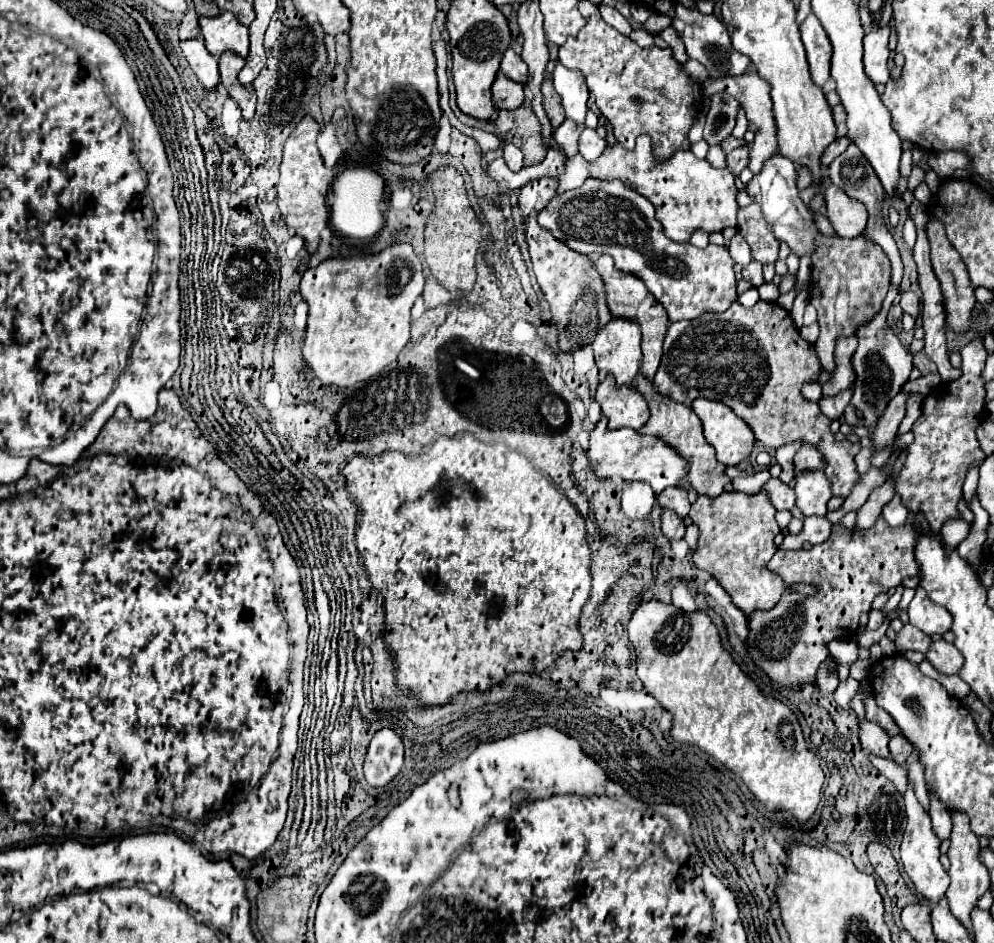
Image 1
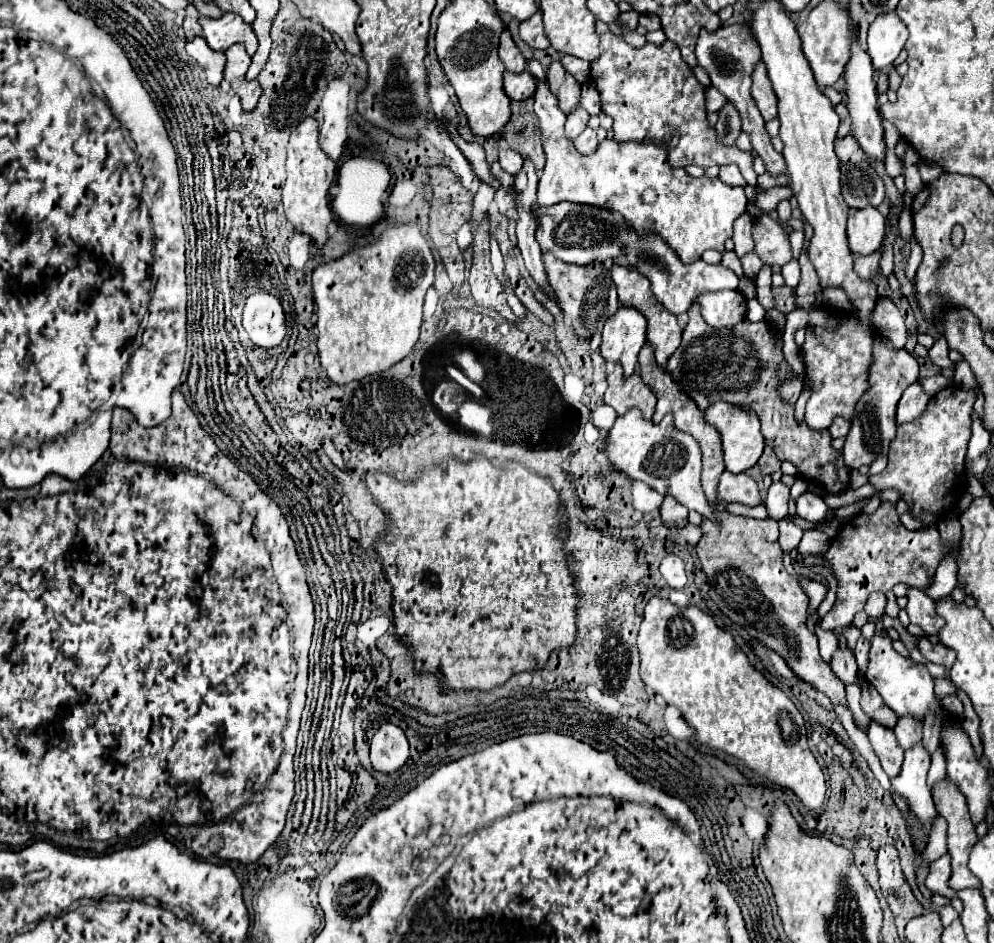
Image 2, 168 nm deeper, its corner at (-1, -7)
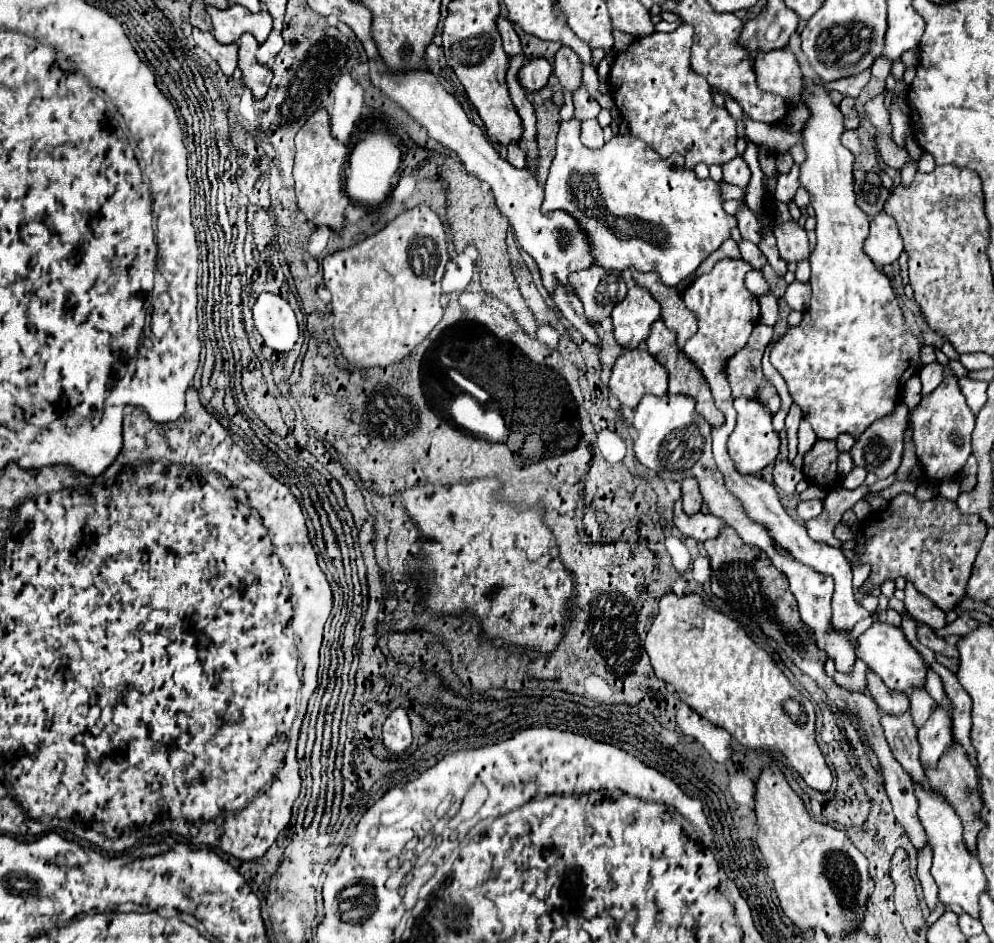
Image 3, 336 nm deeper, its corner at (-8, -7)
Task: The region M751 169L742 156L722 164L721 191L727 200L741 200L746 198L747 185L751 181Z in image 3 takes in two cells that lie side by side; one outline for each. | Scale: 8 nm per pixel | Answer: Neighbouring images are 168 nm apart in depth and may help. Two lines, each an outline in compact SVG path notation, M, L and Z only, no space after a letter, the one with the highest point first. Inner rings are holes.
M737 155L730 162L722 164L722 180L727 184L735 184L739 188L747 189L751 176L751 169L742 156Z
M721 180L721 191L723 192L723 198L727 200L741 200L746 198L746 189L739 188L735 184L727 184L724 180Z

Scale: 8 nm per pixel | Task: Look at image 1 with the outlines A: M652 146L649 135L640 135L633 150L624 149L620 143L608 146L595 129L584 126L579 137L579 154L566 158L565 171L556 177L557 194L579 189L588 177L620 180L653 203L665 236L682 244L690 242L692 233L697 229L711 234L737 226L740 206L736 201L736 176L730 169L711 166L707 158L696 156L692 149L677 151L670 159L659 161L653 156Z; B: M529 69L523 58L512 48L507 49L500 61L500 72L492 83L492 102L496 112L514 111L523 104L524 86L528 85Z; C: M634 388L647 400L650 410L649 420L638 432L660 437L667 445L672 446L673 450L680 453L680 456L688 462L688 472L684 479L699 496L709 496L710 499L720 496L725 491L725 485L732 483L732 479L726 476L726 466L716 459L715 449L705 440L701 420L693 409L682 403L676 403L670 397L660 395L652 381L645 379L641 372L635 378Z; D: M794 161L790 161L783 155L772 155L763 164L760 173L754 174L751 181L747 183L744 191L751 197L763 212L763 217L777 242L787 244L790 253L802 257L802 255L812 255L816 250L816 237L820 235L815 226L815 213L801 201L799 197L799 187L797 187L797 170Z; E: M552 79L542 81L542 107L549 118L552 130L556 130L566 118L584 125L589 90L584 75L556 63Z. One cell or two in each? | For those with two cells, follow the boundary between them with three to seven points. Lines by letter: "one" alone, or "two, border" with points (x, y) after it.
A: two, border (608, 146), (594, 161), (589, 161), (579, 154)
B: two, border (499, 72), (502, 72), (508, 78), (519, 82), (523, 86)
C: one
D: one
E: two, border (552, 79), (552, 86), (560, 97), (566, 117)

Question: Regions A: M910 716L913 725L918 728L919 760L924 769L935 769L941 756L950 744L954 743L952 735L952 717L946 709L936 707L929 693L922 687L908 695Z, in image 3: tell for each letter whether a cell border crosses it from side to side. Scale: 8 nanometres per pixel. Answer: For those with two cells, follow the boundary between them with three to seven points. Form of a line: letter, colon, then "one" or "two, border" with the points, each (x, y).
A: two, border (936, 707), (927, 718), (918, 729)

